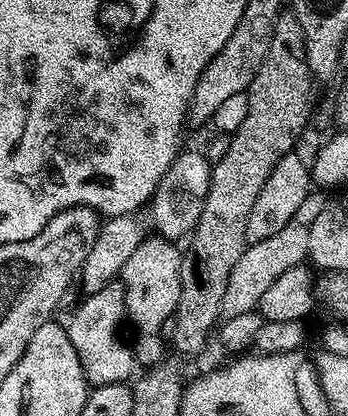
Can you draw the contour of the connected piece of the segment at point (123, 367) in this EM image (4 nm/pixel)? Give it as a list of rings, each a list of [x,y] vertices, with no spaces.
[[[115,281],[104,285],[100,293],[92,293],[83,298],[83,303],[74,311],[70,323],[65,324],[68,337],[80,357],[84,377],[91,388],[126,383],[129,375],[135,374],[136,360],[131,344],[122,340],[118,326],[126,319],[126,289],[121,282]]]

